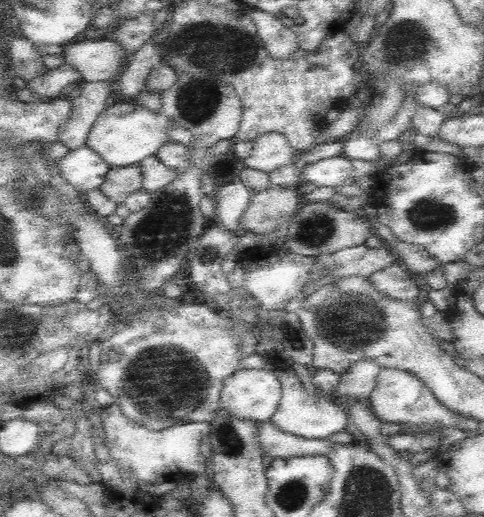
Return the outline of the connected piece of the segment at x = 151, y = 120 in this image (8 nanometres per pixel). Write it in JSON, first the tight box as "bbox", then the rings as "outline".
{"bbox":[86,100,168,168],"outline":[[[126,100],[120,104],[110,104],[94,122],[94,126],[88,132],[86,146],[96,152],[110,168],[128,168],[138,166],[140,160],[144,160],[150,154],[156,154],[156,150],[168,142],[166,134],[166,122],[160,114],[140,106],[136,100]]]}

